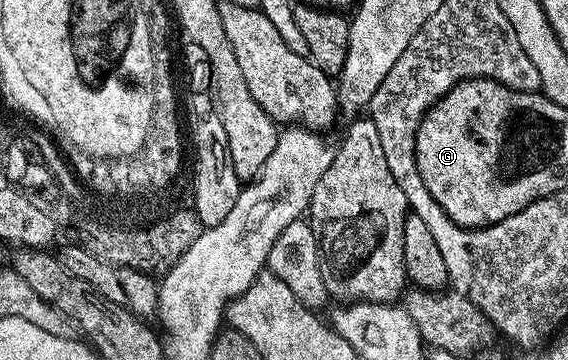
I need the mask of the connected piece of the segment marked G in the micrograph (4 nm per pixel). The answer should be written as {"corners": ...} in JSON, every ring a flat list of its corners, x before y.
{"corners":[[465,79,462,83,454,85,426,113,417,130,415,141,419,175,423,177,423,185,427,185,427,193,431,193,435,201,439,201,443,213,447,213,451,221,455,221,461,227,488,227,519,213,534,199,542,198,543,193,550,190,550,177,546,174,530,175,529,179,520,179,516,183,498,182,492,175,497,161,497,151,501,146,501,126,504,126,505,116,512,108,527,105,540,107,542,103,540,94,513,91,510,87,495,82,494,79]]}

